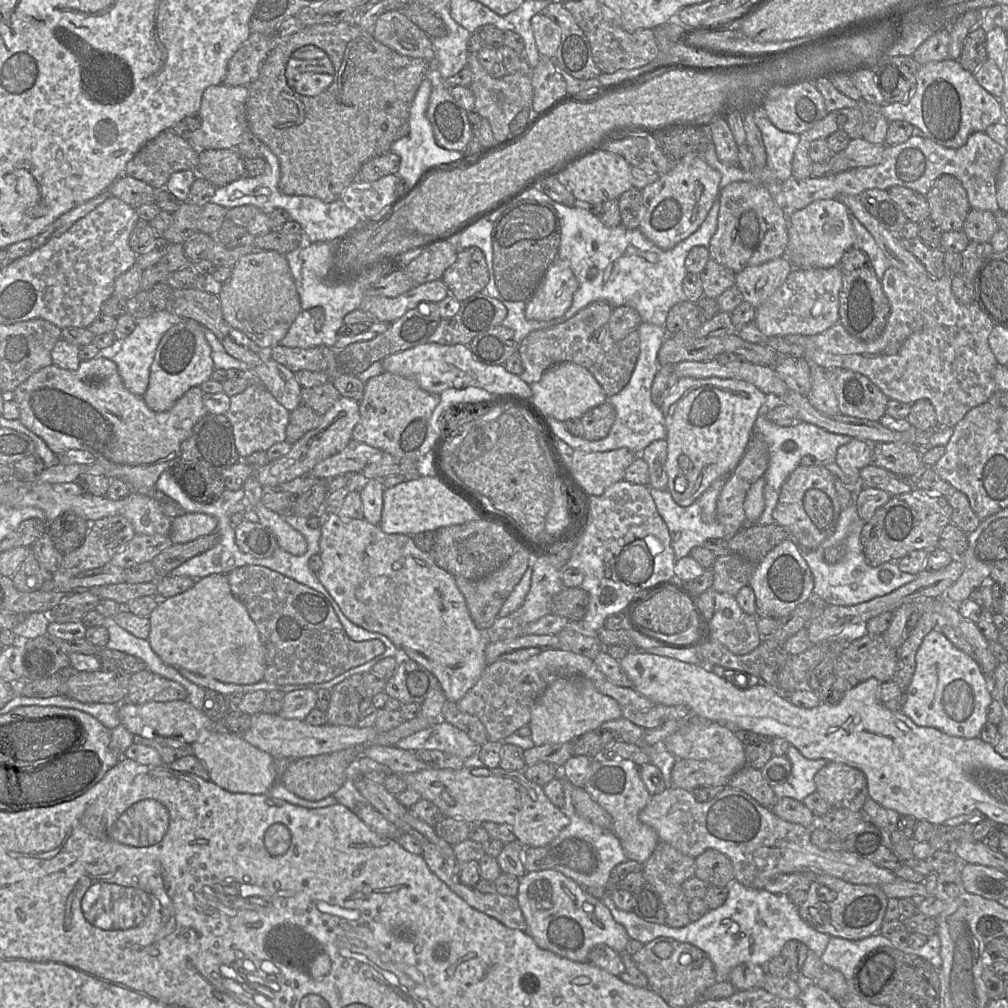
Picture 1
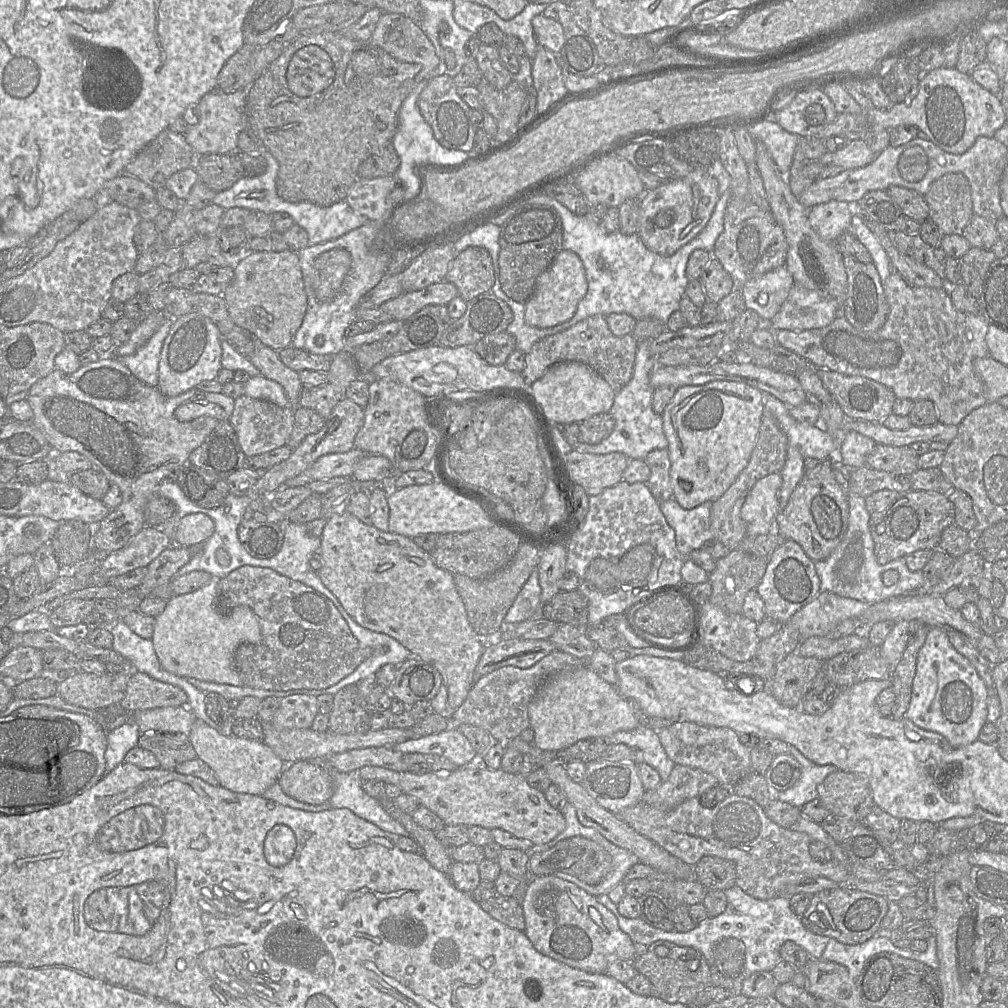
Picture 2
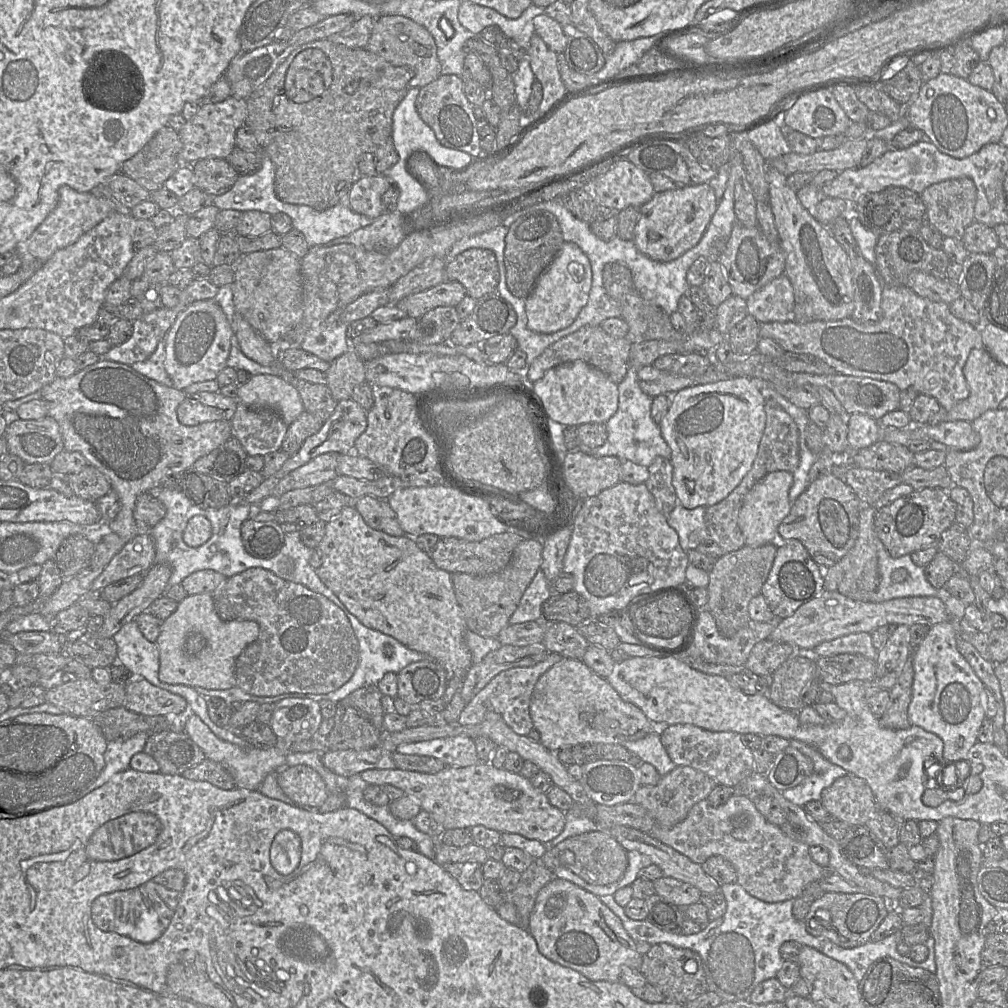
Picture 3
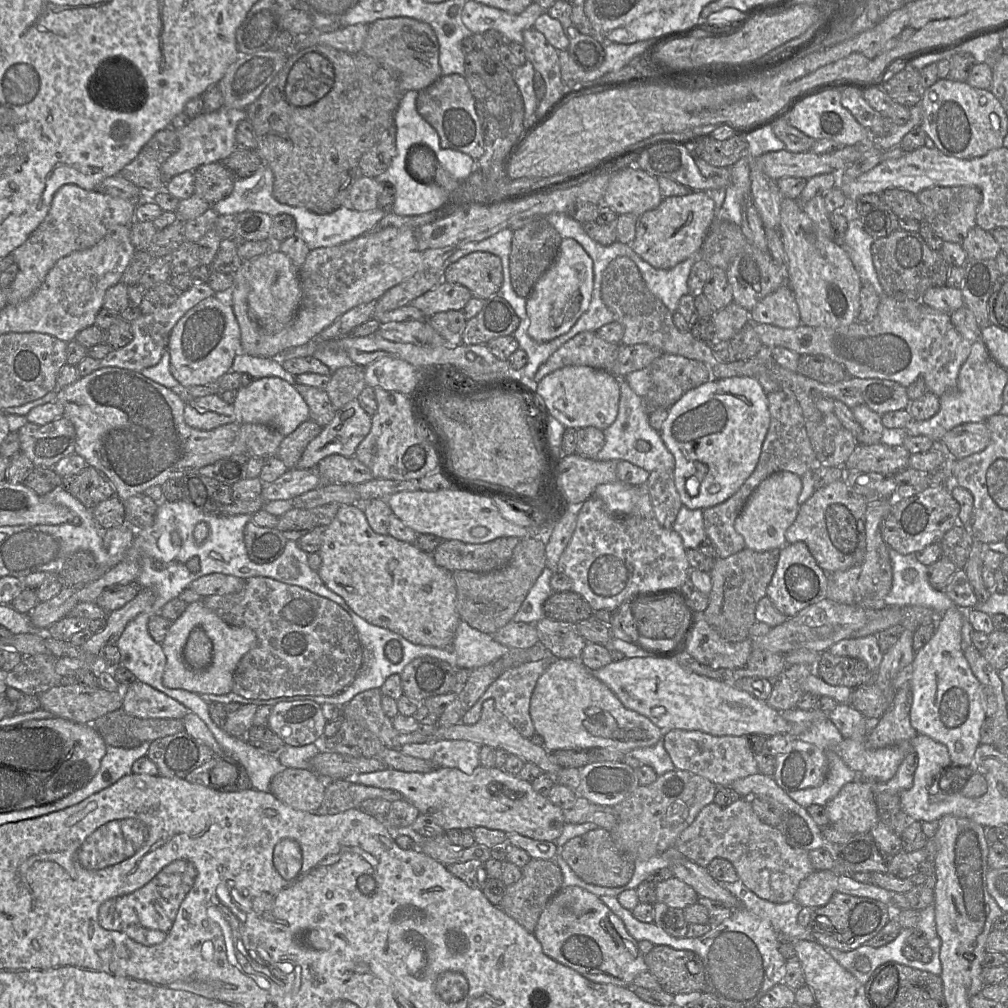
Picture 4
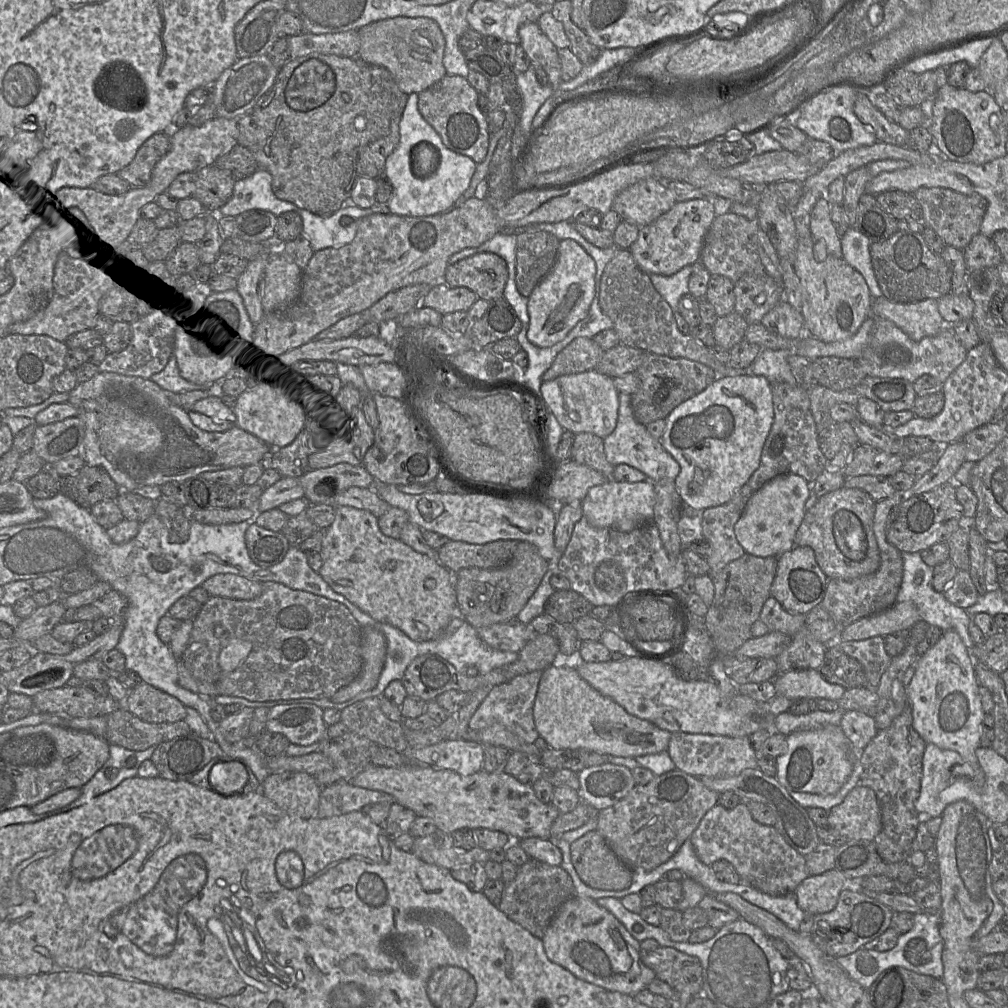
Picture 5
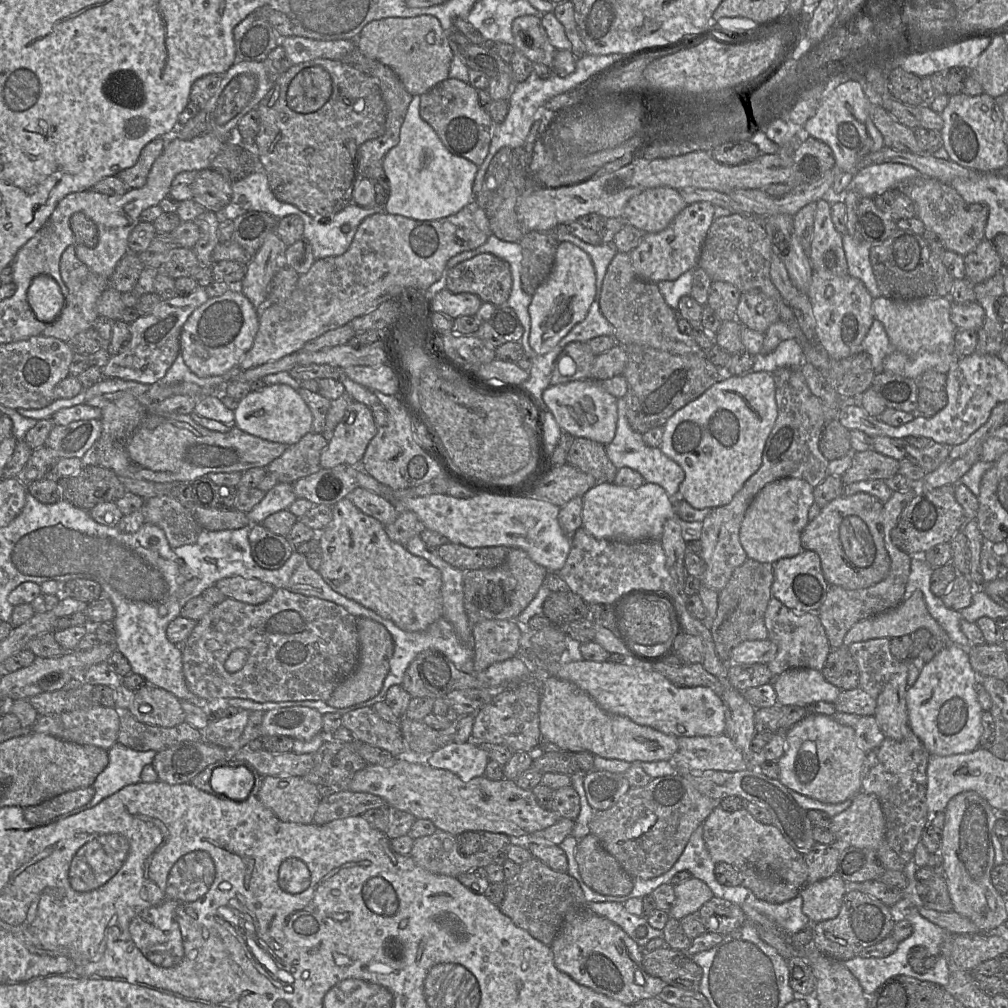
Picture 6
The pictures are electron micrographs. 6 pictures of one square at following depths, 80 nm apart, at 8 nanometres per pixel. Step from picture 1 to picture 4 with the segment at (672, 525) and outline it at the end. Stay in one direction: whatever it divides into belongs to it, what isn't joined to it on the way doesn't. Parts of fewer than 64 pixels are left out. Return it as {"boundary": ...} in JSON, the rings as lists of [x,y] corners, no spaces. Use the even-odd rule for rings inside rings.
{"boundary":[[[682,506],[677,514],[672,529],[682,539],[686,549],[697,549],[700,543],[706,538],[703,522],[703,510],[690,510]]]}

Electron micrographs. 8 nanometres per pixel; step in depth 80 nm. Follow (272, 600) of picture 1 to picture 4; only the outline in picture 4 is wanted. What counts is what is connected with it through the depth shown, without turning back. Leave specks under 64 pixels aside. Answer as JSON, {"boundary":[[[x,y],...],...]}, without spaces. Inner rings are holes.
{"boundary":[[[256,576],[246,579],[245,585],[241,591],[234,594],[208,596],[203,598],[203,603],[209,610],[218,615],[225,623],[232,626],[250,628],[256,634],[255,645],[241,658],[233,676],[232,692],[244,698],[269,700],[282,696],[333,696],[347,689],[352,684],[361,669],[362,647],[359,642],[357,630],[352,622],[351,617],[335,602],[312,593],[309,590],[299,586],[285,584],[272,578]]]}

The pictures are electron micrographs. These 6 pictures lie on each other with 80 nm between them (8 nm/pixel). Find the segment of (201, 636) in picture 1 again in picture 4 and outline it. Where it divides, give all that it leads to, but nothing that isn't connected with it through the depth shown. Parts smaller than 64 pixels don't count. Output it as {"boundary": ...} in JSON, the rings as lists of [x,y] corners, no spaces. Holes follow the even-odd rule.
{"boundary":[[[203,599],[189,603],[183,614],[173,621],[161,643],[166,657],[162,682],[168,688],[184,689],[197,694],[227,694],[232,691],[233,676],[239,661],[255,645],[255,642],[256,634],[252,629],[225,623],[204,605]],[[194,628],[204,630],[213,645],[212,661],[208,667],[201,670],[192,669],[184,659],[184,647]]]}

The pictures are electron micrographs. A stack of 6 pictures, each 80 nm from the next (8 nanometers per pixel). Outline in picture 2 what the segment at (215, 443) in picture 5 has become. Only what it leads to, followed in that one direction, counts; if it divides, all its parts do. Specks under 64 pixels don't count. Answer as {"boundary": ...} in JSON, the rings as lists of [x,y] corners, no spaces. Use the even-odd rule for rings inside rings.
{"boundary":[[[100,356],[98,361],[81,365],[71,374],[54,369],[28,389],[26,399],[33,410],[33,424],[44,433],[52,449],[84,455],[91,462],[91,469],[102,473],[110,485],[117,485],[121,491],[121,504],[110,510],[99,522],[96,534],[91,536],[93,558],[102,563],[108,555],[125,547],[145,527],[145,507],[149,499],[158,493],[159,485],[169,473],[188,463],[191,452],[204,442],[219,420],[201,416],[188,422],[179,421],[174,412],[196,394],[196,387],[168,397],[158,386],[150,386],[136,378],[116,357]]]}

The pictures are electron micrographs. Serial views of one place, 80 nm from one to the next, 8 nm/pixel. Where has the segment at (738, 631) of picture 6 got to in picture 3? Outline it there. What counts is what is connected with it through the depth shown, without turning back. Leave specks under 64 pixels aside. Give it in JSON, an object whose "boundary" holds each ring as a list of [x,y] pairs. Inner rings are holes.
{"boundary":[[[778,542],[756,548],[744,545],[716,559],[712,571],[709,572],[708,602],[705,608],[713,616],[722,636],[733,637],[740,629],[750,626],[749,602],[753,597],[761,594],[762,586],[773,565],[777,548]]]}

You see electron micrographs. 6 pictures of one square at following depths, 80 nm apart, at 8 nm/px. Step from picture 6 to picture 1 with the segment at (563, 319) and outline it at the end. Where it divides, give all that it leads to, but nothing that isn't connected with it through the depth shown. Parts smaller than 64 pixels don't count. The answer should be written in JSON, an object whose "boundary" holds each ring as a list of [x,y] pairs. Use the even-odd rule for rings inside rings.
{"boundary":[[[557,257],[527,301],[525,317],[538,321],[561,317],[570,308],[578,287],[569,262]]]}

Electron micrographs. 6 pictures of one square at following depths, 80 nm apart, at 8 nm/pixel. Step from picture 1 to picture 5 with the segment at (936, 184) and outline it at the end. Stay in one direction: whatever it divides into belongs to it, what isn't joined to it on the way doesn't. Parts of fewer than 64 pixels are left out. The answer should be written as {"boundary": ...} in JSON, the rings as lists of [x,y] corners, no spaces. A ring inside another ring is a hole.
{"boundary":[[[921,187],[912,193],[922,208],[925,226],[932,228],[946,245],[963,250],[980,233],[987,200],[979,194],[965,195],[951,189]]]}

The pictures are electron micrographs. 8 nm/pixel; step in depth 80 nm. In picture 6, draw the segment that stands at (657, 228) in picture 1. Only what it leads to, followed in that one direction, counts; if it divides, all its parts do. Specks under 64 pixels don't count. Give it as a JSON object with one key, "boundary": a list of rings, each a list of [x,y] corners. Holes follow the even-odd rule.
{"boundary":[[[695,202],[687,205],[672,222],[657,233],[644,233],[639,245],[629,255],[636,275],[657,284],[673,281],[683,273],[698,266],[701,248],[707,232],[714,221],[714,205],[709,202]]]}

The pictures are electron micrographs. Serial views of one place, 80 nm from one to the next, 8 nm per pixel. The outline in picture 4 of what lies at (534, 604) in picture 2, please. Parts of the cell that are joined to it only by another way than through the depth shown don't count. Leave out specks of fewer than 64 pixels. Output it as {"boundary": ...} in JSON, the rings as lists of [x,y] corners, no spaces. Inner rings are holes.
{"boundary":[[[545,567],[514,615],[513,622],[536,624],[544,616],[543,605],[553,594],[550,587],[552,575],[553,571]]]}

